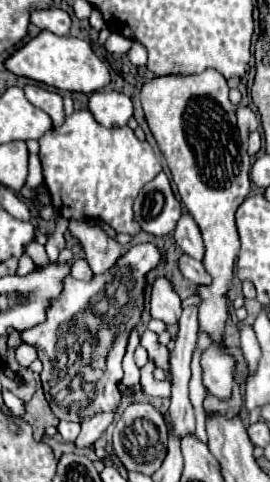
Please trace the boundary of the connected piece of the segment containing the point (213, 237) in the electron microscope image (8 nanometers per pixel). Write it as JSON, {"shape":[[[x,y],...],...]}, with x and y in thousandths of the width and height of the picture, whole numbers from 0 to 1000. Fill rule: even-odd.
{"shape":[[[770,141],[726,158],[585,158],[533,174],[519,207],[548,261],[659,386],[667,411],[756,494],[756,556],[785,573],[785,593],[741,593],[741,685],[770,689],[793,705],[793,718],[748,734],[756,805],[793,822],[830,826],[859,813],[867,763],[859,739],[830,739],[822,730],[822,689],[844,660],[837,610],[852,602],[867,539],[889,519],[867,444],[926,402],[926,324],[889,295],[867,220],[844,207],[844,174],[815,149]]]}

